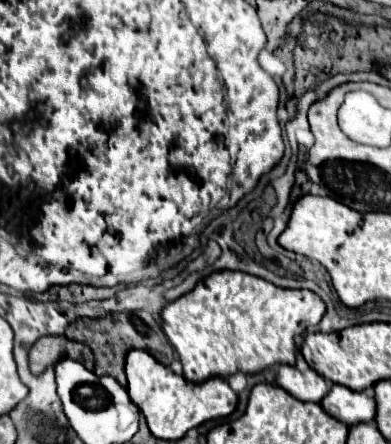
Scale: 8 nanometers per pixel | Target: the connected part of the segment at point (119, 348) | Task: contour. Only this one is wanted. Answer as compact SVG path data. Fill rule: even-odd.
M136 310L136 312L116 312L108 314L104 318L76 318L66 334L66 338L82 342L92 348L96 364L94 364L94 374L96 376L112 376L116 378L122 386L126 386L126 376L124 376L124 358L130 350L140 348L148 350L148 354L156 356L158 362L168 366L174 360L174 348L170 346L166 334L162 332L158 320L154 320L146 310Z

